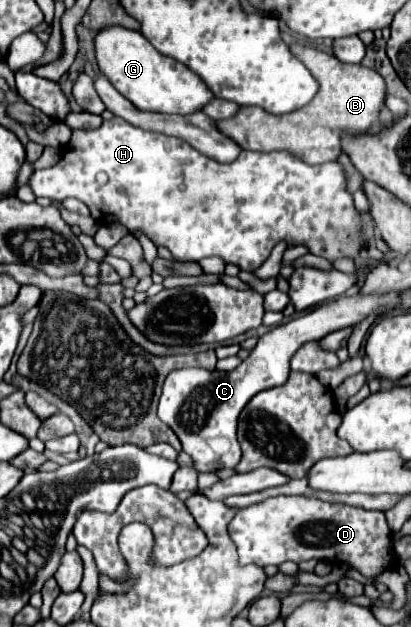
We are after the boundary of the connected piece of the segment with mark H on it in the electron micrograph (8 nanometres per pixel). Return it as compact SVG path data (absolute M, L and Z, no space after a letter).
M112 117L110 121L104 121L98 129L86 129L86 131L84 129L76 129L72 133L72 139L70 139L68 147L64 149L64 155L62 155L60 163L54 165L54 167L48 167L48 169L34 171L28 185L32 187L36 197L50 197L50 199L56 199L56 201L64 201L66 197L80 199L82 203L88 205L92 217L100 225L104 225L104 219L106 219L106 223L110 223L110 221L122 223L128 231L134 231L134 229L144 231L154 243L166 245L170 249L172 257L178 259L178 261L200 261L204 257L220 257L226 263L238 265L242 271L256 271L268 259L268 255L274 249L274 245L280 243L280 241L286 241L288 245L304 245L304 247L308 247L308 251L312 255L320 255L320 257L324 257L324 259L328 259L332 263L332 261L336 261L340 257L350 257L350 259L358 257L362 251L366 251L368 243L376 235L376 225L372 221L370 211L362 213L362 211L358 211L354 207L352 193L348 193L348 187L346 187L348 179L346 179L346 173L344 173L344 167L338 161L330 161L330 163L322 163L322 165L310 165L310 163L302 161L298 155L294 155L290 151L270 151L270 153L242 151L240 157L234 163L218 163L218 161L198 153L194 147L190 147L186 141L182 141L178 137L168 137L164 133L152 133L152 131L142 131L142 129L126 123L120 117Z

